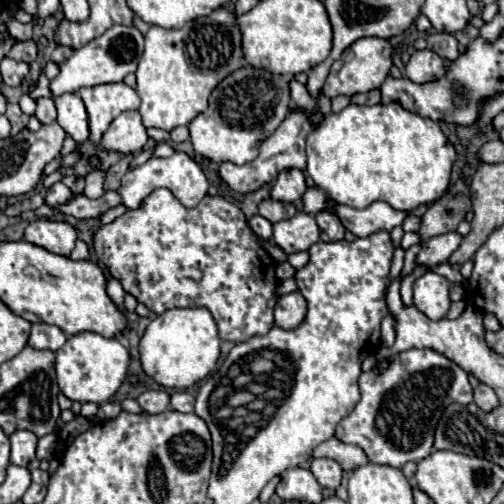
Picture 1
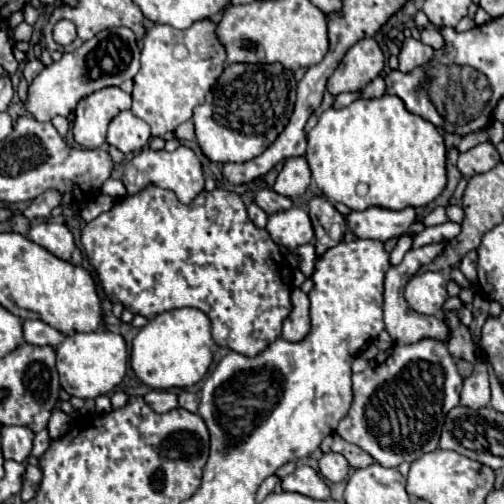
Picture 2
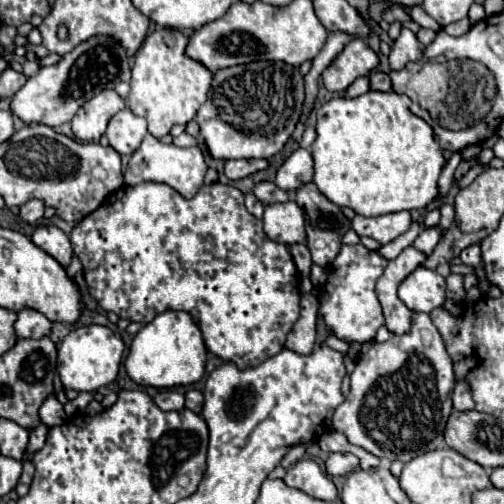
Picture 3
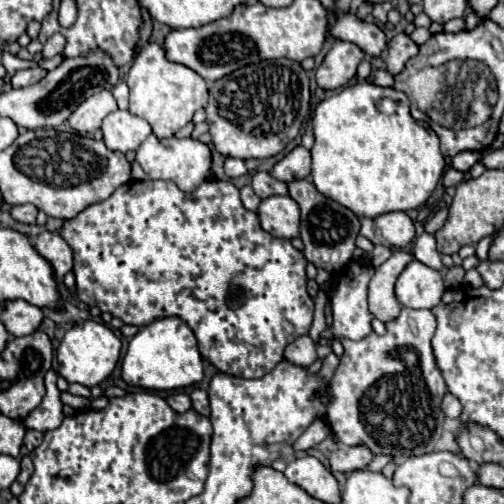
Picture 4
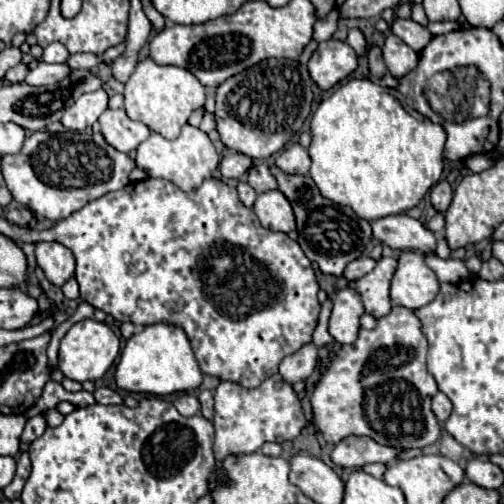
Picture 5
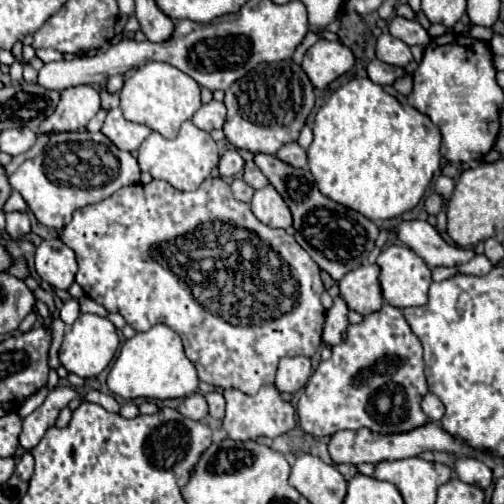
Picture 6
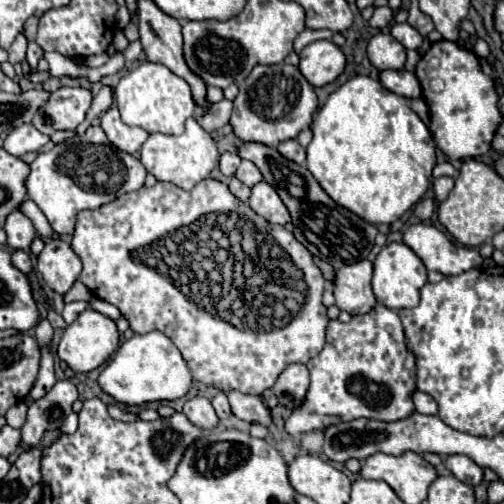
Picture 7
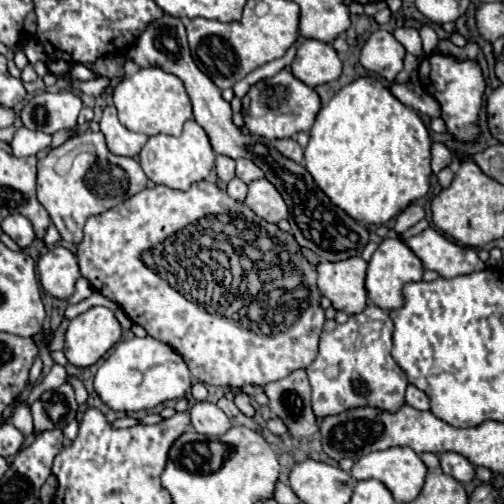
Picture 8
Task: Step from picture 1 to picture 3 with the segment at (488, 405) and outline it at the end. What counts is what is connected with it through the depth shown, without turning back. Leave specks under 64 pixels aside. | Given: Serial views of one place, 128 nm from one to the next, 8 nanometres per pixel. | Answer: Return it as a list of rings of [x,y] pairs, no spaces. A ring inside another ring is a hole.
[[[456,384],[454,386],[454,390],[452,390],[452,406],[454,406],[454,410],[460,410],[460,412],[466,412],[466,410],[474,408],[472,392],[468,392],[466,384]]]

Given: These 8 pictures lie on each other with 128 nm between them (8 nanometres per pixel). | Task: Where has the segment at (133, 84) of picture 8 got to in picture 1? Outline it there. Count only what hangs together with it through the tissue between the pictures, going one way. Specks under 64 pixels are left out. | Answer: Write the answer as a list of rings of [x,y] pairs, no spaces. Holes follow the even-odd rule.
[[[218,8],[210,16],[196,18],[180,30],[150,26],[150,30],[146,32],[146,48],[136,70],[136,92],[142,100],[138,108],[142,124],[146,128],[162,128],[162,130],[172,130],[176,126],[188,124],[208,106],[208,96],[216,88],[216,84],[240,66],[242,66],[240,30],[236,28],[236,16],[230,14],[226,8]]]

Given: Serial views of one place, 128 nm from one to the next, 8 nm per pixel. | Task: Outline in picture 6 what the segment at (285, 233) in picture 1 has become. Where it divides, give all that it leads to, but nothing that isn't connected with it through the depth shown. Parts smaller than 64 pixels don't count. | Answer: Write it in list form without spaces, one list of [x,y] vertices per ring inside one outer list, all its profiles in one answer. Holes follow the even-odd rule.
[[[270,184],[254,192],[250,206],[252,206],[254,216],[260,222],[264,222],[264,224],[268,224],[272,228],[288,228],[288,226],[292,226],[290,208],[284,204],[282,196]]]

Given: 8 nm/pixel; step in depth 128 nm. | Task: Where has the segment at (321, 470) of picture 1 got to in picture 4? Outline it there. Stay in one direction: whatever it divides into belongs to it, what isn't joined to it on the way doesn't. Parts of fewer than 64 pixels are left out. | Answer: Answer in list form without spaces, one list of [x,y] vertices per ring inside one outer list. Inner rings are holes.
[[[340,446],[330,454],[330,468],[338,472],[354,472],[362,470],[372,462],[374,454],[368,450],[368,446]]]

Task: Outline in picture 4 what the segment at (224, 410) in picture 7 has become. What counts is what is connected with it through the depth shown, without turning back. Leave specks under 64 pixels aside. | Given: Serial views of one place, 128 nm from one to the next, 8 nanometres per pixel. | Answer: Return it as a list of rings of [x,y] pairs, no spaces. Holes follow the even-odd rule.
[[[196,388],[196,390],[190,394],[190,398],[192,398],[194,410],[196,410],[198,414],[202,414],[202,416],[210,416],[210,402],[208,402],[208,394],[206,394],[206,390]]]

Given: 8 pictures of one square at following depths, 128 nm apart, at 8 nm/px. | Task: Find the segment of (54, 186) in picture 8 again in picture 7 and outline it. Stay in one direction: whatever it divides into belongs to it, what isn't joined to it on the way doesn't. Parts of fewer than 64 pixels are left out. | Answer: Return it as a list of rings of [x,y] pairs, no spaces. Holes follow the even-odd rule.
[[[90,126],[88,130],[92,130],[92,142],[88,142],[84,134],[66,140],[62,146],[56,146],[50,152],[40,152],[38,158],[30,164],[32,172],[26,180],[28,198],[38,204],[38,208],[46,214],[54,232],[62,236],[74,232],[78,212],[100,208],[116,200],[122,190],[126,192],[140,190],[146,178],[146,168],[142,166],[140,160],[114,148],[100,128]]]

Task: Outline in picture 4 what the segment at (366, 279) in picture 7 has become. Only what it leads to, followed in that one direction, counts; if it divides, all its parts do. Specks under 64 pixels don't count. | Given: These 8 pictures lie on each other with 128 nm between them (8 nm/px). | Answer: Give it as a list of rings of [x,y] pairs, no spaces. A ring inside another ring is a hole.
[[[398,250],[374,270],[374,276],[368,284],[368,306],[374,318],[388,322],[400,314],[402,306],[394,296],[394,282],[408,260],[412,260],[412,256],[406,250]]]

